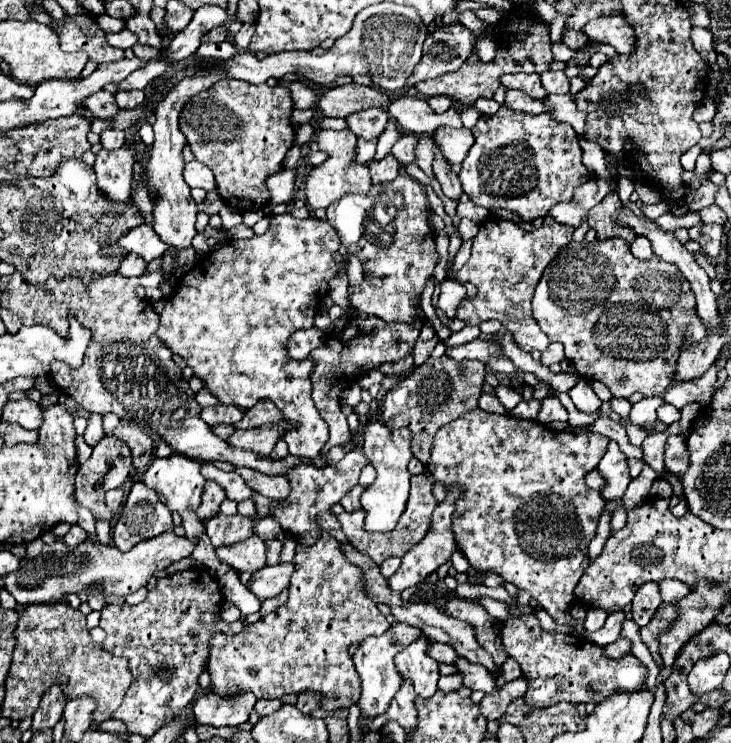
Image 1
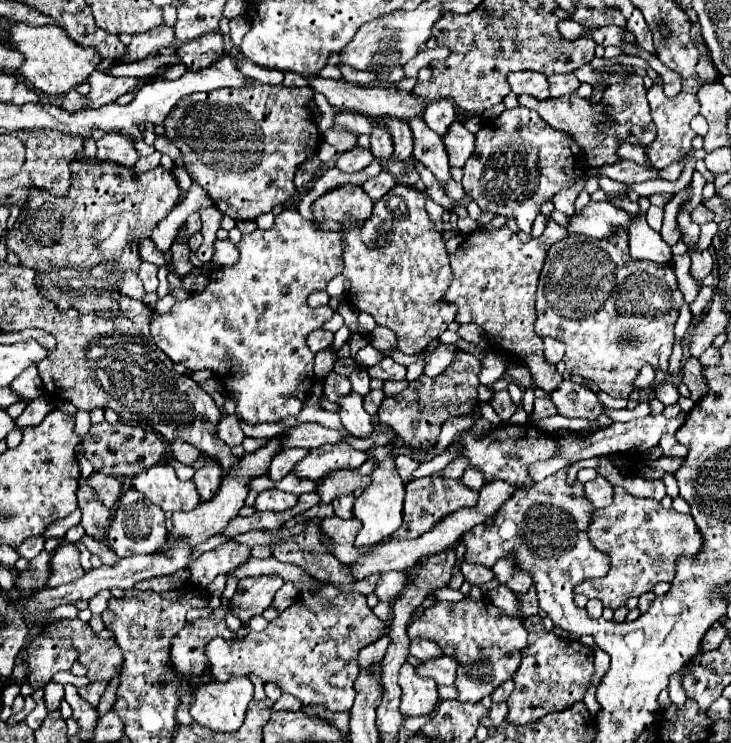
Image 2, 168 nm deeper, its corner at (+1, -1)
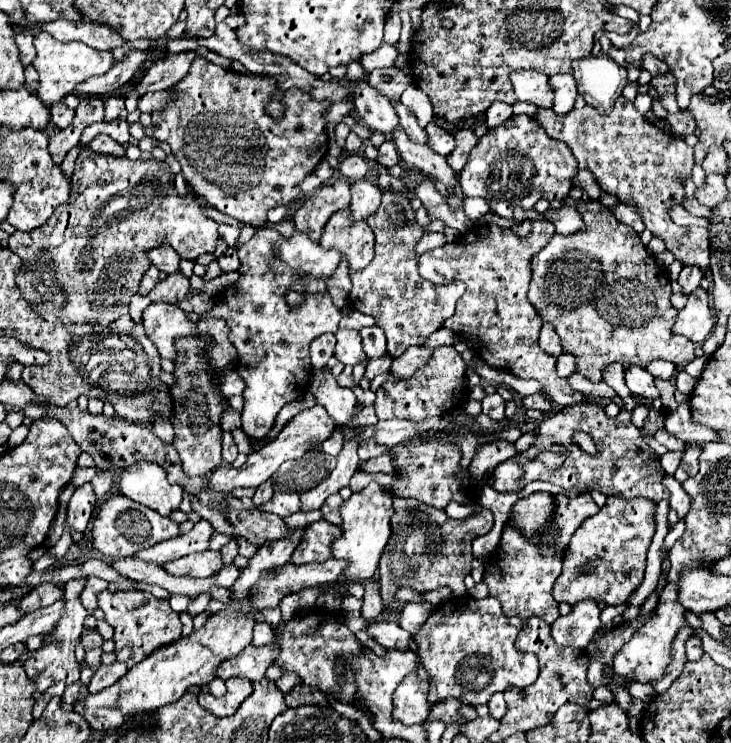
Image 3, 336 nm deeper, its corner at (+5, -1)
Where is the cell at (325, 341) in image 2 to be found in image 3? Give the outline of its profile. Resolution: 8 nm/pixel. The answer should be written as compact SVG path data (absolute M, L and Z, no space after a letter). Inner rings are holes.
M322 334L322 336L314 338L314 342L310 344L310 360L312 360L312 368L320 370L320 368L326 366L326 362L332 358L334 344L336 344L334 334Z

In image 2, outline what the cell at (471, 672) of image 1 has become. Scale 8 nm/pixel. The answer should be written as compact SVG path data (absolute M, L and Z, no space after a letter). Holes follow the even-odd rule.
M440 656L440 658L430 658L424 660L418 668L416 674L426 676L426 678L434 678L436 684L446 684L452 686L454 678L456 678L456 660L448 658L448 656Z

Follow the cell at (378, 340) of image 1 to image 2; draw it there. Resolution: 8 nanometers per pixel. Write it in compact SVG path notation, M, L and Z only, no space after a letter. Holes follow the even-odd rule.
M364 346L364 348L358 350L358 354L356 354L354 360L356 360L358 366L362 366L362 368L370 368L370 366L378 364L382 358L384 358L384 354L378 352L374 346Z

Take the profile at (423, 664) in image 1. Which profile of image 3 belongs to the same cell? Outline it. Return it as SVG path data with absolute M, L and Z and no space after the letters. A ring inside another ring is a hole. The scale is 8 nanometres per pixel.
M408 674L394 692L394 720L402 722L404 726L422 724L430 710L428 702L428 682L420 680L416 674Z

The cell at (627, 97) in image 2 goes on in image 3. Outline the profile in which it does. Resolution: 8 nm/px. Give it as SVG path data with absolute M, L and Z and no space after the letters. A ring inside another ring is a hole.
M620 96L612 108L612 114L598 114L594 106L580 110L572 108L560 116L550 108L540 108L536 120L550 138L568 144L576 156L578 168L590 170L608 194L618 196L624 204L636 204L640 208L646 228L666 242L666 248L684 262L684 266L700 266L708 270L708 230L696 226L678 226L670 218L670 208L680 204L684 198L684 180L690 178L694 166L694 152L686 142L668 142L668 134L658 126L652 126L634 106L632 100Z

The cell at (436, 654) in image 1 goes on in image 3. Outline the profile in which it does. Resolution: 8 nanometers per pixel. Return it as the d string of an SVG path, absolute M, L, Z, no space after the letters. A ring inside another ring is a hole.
M374 622L366 630L370 636L374 636L388 650L404 652L410 648L412 634L404 628L400 628L396 622Z

